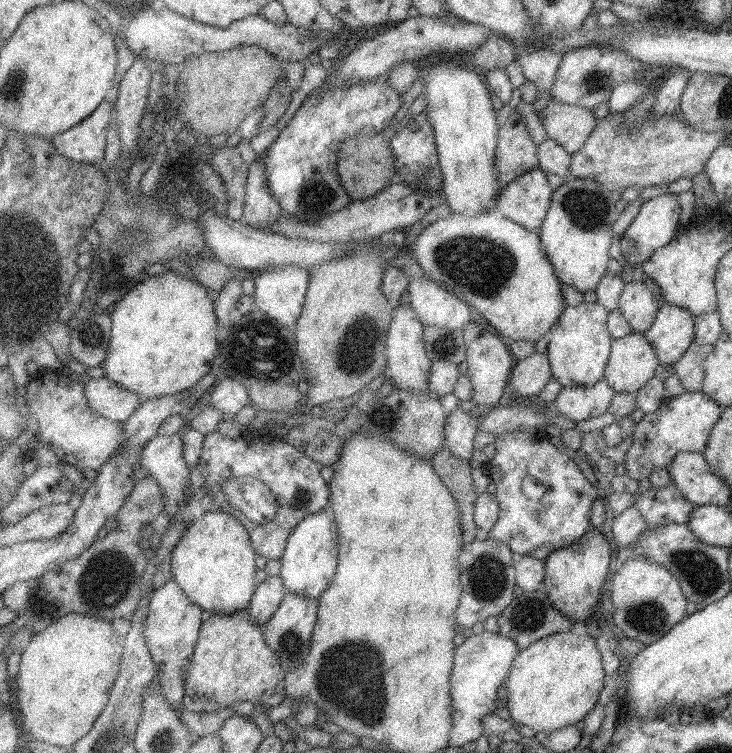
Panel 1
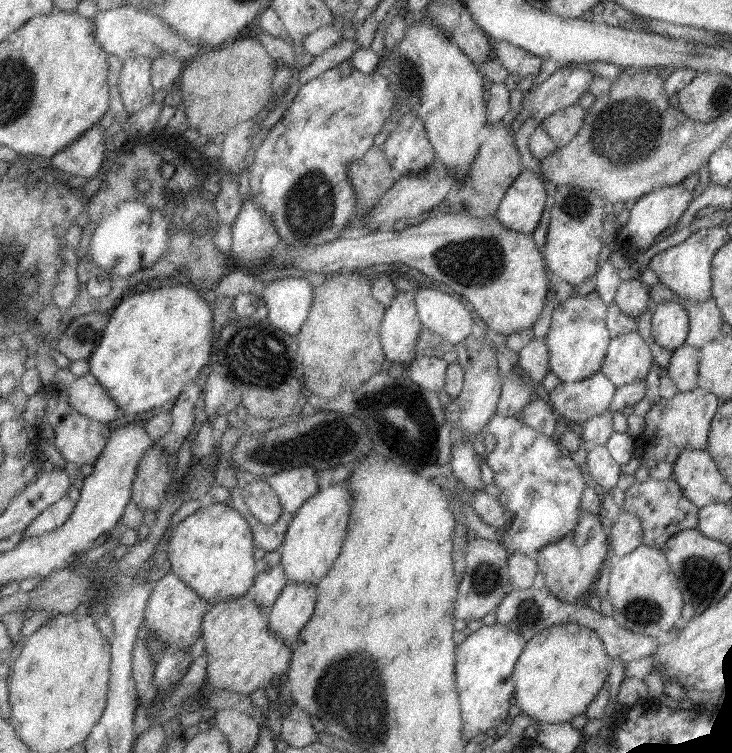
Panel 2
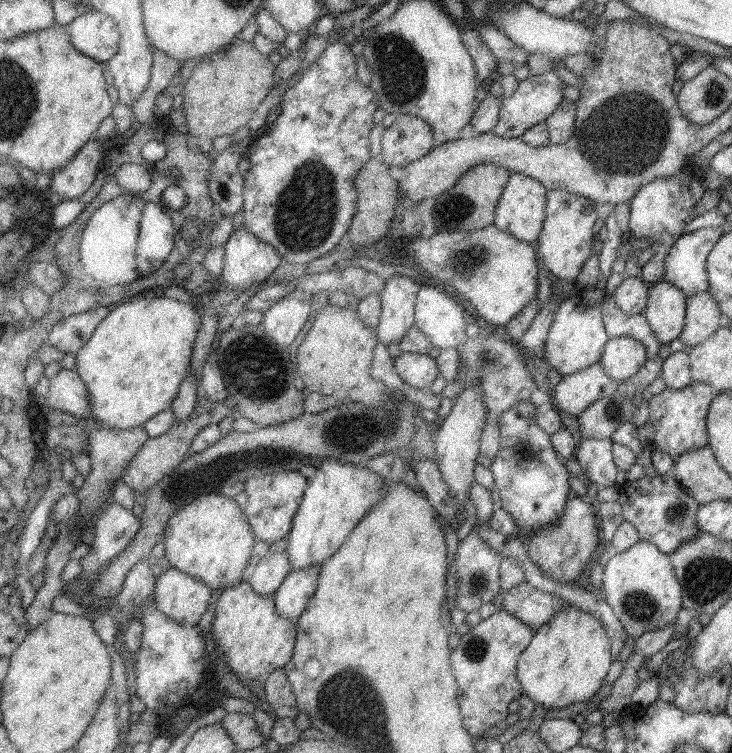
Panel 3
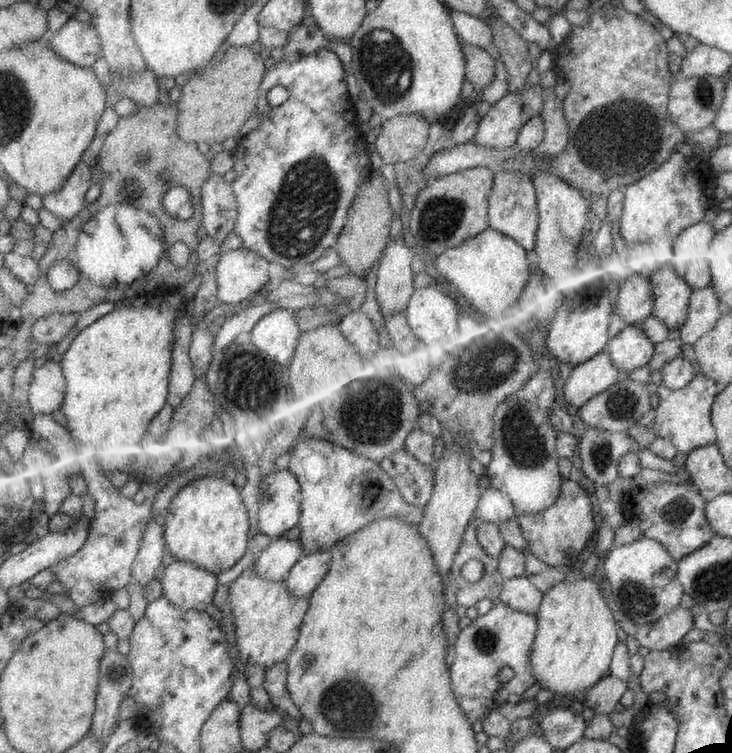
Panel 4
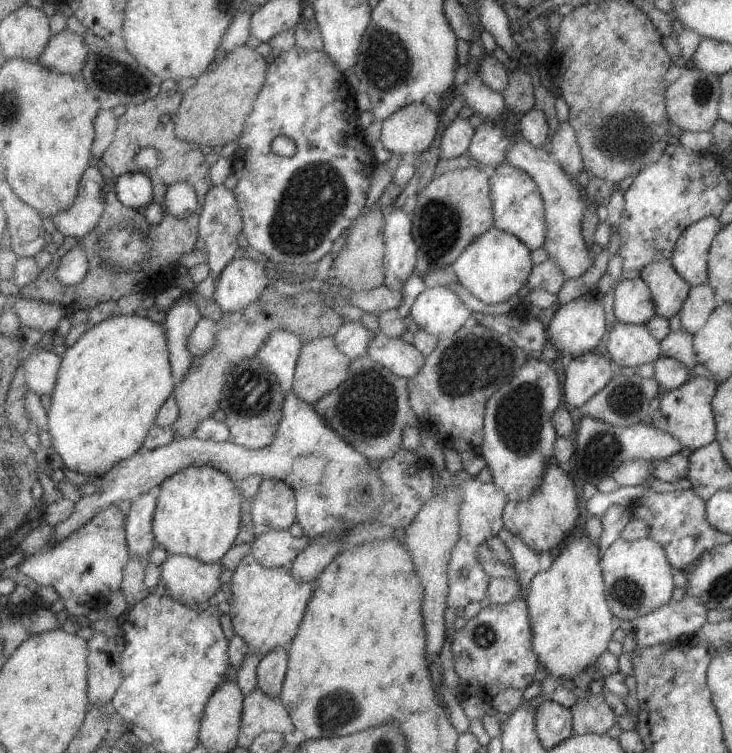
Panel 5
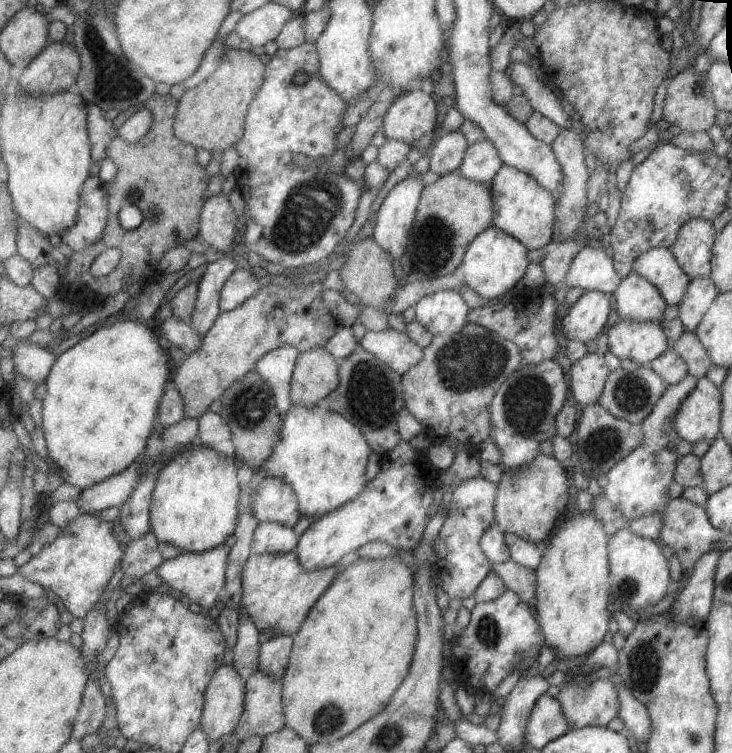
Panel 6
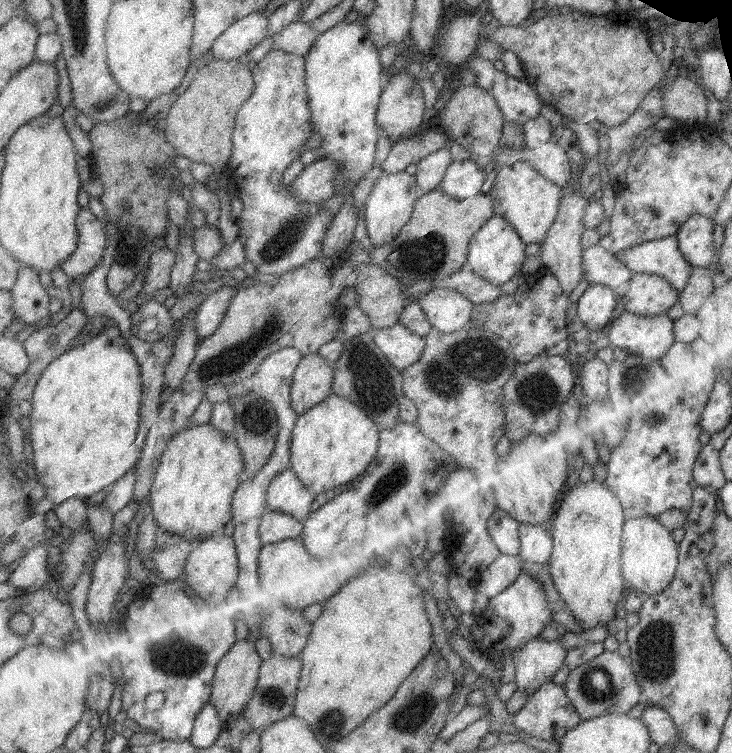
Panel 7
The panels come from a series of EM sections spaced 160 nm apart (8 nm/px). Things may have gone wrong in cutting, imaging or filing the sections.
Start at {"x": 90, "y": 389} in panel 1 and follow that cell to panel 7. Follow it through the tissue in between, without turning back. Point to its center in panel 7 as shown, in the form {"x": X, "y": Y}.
{"x": 8, "y": 355}

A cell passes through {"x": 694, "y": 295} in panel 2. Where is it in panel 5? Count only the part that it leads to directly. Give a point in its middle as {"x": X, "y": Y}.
{"x": 690, "y": 256}

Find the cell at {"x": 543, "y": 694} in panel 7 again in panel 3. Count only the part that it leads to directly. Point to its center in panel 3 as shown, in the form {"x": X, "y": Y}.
{"x": 561, "y": 735}

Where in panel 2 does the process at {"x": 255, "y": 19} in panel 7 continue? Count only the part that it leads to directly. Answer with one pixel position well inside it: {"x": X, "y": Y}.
{"x": 304, "y": 12}

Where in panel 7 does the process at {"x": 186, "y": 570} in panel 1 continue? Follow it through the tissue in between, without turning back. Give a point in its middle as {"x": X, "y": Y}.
{"x": 193, "y": 493}

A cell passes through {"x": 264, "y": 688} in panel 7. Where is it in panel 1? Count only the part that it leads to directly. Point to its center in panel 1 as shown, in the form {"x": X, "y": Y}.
{"x": 243, "y": 739}

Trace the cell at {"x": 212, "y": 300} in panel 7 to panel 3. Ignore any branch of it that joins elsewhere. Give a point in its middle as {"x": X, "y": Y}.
{"x": 250, "y": 261}

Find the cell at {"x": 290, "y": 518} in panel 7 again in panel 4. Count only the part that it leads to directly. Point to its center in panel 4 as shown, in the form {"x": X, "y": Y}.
{"x": 274, "y": 564}

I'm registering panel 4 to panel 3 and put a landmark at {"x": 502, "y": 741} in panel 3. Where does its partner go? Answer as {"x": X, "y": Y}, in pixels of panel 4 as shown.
{"x": 506, "y": 740}

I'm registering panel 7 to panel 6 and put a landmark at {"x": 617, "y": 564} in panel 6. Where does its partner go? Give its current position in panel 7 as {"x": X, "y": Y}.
{"x": 628, "y": 557}

